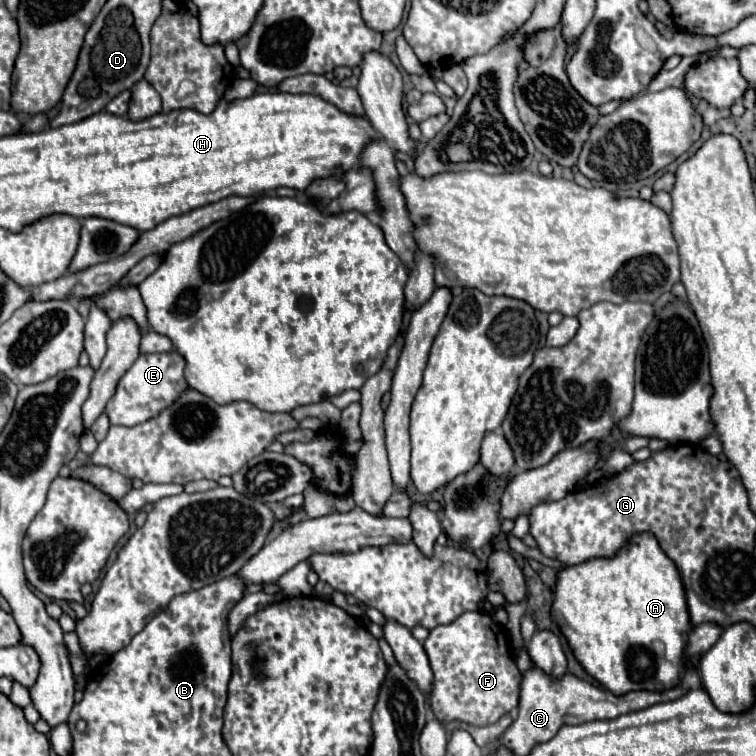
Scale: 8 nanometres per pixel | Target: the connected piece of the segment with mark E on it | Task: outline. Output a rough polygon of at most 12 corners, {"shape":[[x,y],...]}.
{"shape":[[178,352],[140,354],[106,406],[136,426],[188,388]]}

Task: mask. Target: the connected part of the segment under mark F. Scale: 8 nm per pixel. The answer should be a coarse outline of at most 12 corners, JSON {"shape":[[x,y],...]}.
{"shape":[[464,612],[432,628],[436,720],[488,726],[518,706],[504,628]]}

